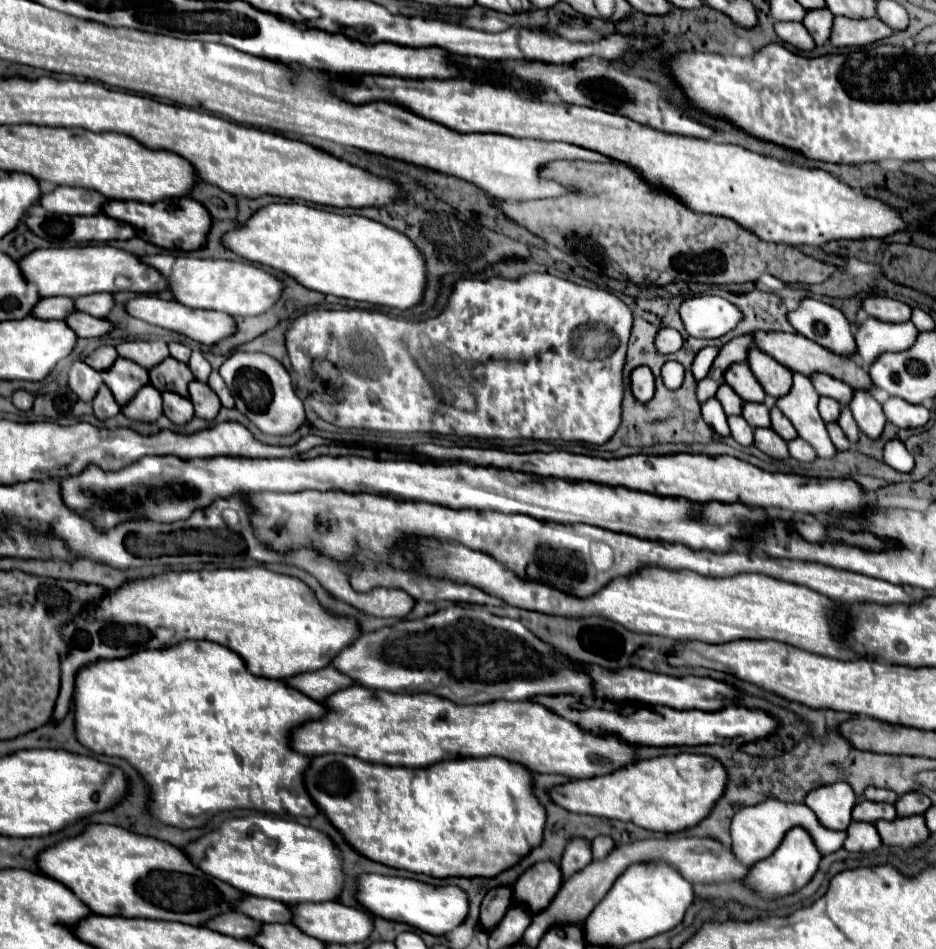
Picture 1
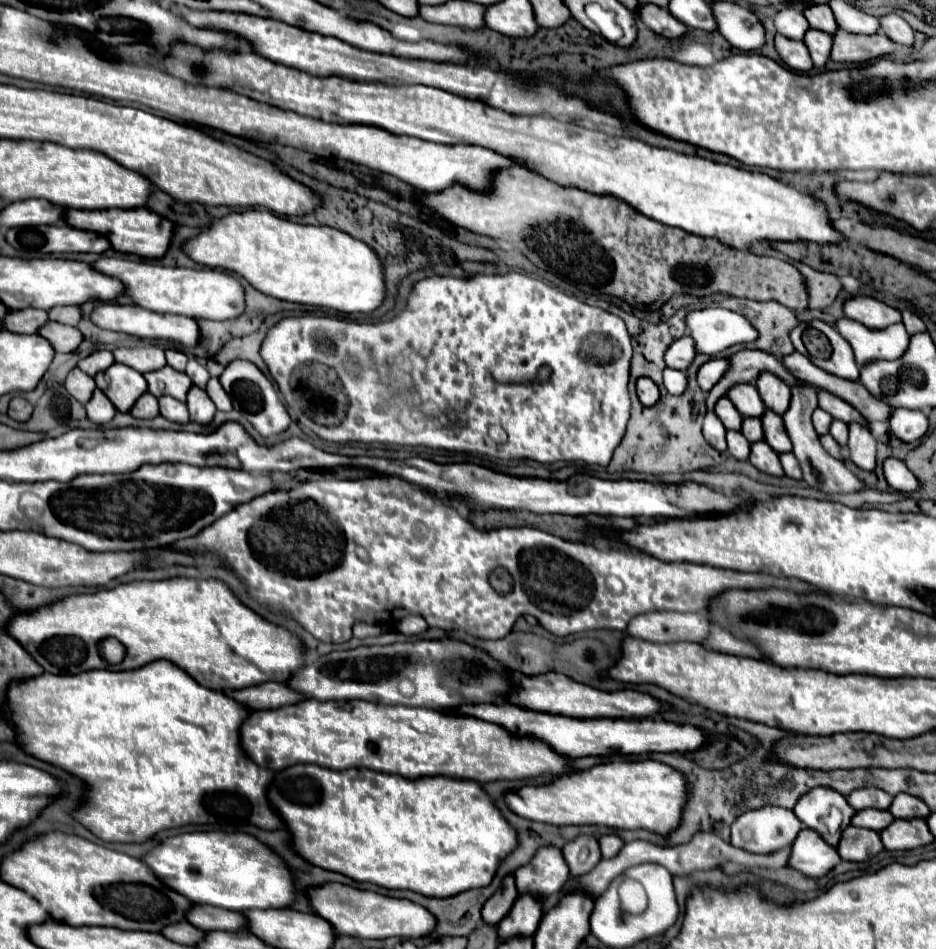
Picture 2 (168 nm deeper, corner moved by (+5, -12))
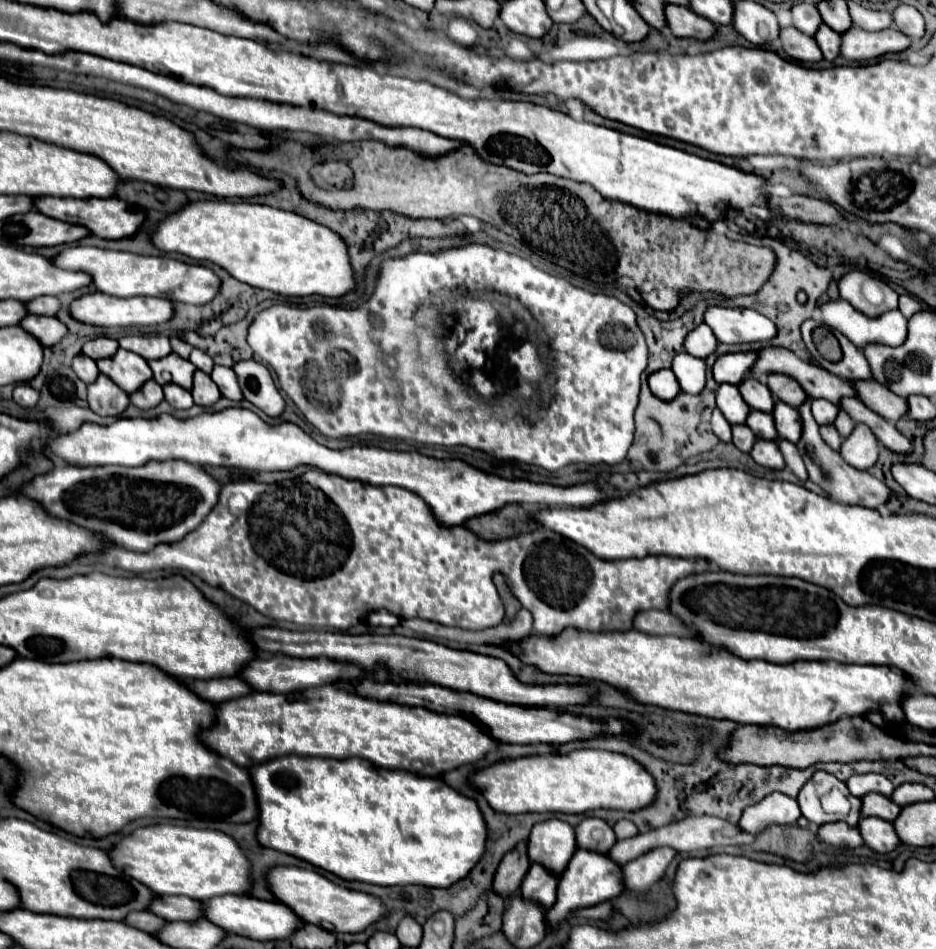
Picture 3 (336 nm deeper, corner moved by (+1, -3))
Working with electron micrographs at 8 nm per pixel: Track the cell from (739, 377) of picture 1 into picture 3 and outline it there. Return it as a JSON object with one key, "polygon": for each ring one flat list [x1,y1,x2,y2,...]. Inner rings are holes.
{"polygon":[[743,379,743,383,739,383,739,393,741,397,745,399,745,403,751,407,751,409,757,409,757,411,765,411,765,413,771,413,773,411,773,397,771,397,771,391,767,385,759,383,757,379]]}

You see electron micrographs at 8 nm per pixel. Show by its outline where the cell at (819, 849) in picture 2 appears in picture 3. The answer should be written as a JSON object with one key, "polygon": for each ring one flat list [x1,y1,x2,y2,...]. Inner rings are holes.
{"polygon":[[843,821,821,825,817,831,817,837,819,837,819,841,833,845,833,847,839,847,839,849,843,849,843,847,855,849,855,847,863,845,859,831,853,827,847,827,847,823,843,823]]}

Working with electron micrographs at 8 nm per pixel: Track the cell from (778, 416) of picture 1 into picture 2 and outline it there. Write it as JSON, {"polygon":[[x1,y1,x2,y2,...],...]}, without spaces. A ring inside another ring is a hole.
{"polygon":[[765,410,761,422,763,422,763,432,765,432,765,442,779,454,791,452,791,440,787,436,783,418,771,410]]}

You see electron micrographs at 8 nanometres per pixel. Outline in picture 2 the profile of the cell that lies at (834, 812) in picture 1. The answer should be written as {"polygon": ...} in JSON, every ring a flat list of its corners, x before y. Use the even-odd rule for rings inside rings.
{"polygon":[[813,788,811,792,803,794,799,798,799,802,795,804,793,812,795,816,811,830,817,830,821,832,821,836,831,844,831,846,837,846,839,838,837,834,831,834,829,828,825,826,825,816,829,814,829,808,835,806,841,810,843,814,843,828,849,826,851,822,851,816,855,814,855,810,849,806,849,802,845,800,845,796,841,796,839,792,835,792,833,788]]}

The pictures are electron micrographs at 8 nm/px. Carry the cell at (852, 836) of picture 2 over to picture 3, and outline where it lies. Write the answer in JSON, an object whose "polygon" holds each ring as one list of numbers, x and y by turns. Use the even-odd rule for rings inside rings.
{"polygon":[[863,817,859,821,859,833,863,837,863,845,877,851,877,853,889,853,899,843,899,837,893,829,893,825,885,819,877,817]]}

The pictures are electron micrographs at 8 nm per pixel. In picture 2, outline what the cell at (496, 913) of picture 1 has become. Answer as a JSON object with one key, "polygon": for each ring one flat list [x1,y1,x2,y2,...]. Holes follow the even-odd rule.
{"polygon":[[507,874,503,878,501,888,485,902,485,906,483,906,483,920,487,924,499,924,507,916,507,912,511,910,511,906,517,900,517,896,519,896,519,892,515,888,515,876]]}

